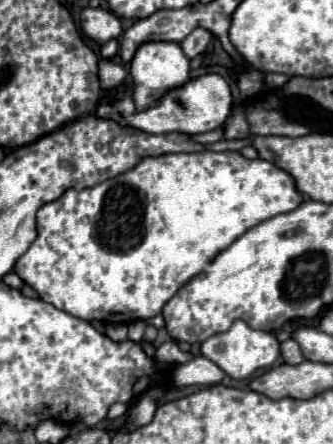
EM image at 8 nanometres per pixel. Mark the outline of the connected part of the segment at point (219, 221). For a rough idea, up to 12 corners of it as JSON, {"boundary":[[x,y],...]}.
{"boundary":[[236,151],[146,157],[38,209],[16,273],[132,323],[294,179]]}

